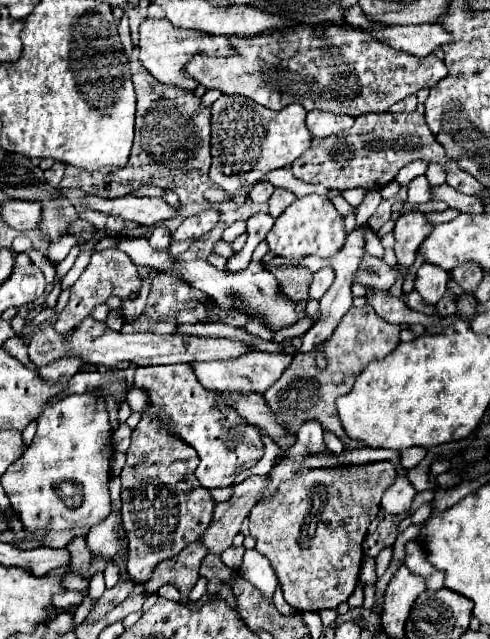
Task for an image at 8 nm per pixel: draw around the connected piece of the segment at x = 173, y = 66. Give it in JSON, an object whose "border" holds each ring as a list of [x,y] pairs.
{"border":[[[145,20],[139,30],[139,60],[141,64],[163,84],[175,84],[185,90],[195,90],[199,86],[197,80],[191,80],[189,76],[183,76],[183,66],[191,56],[195,54],[207,54],[207,56],[233,56],[235,48],[225,36],[211,36],[199,30],[187,30],[177,28],[169,20]]]}

